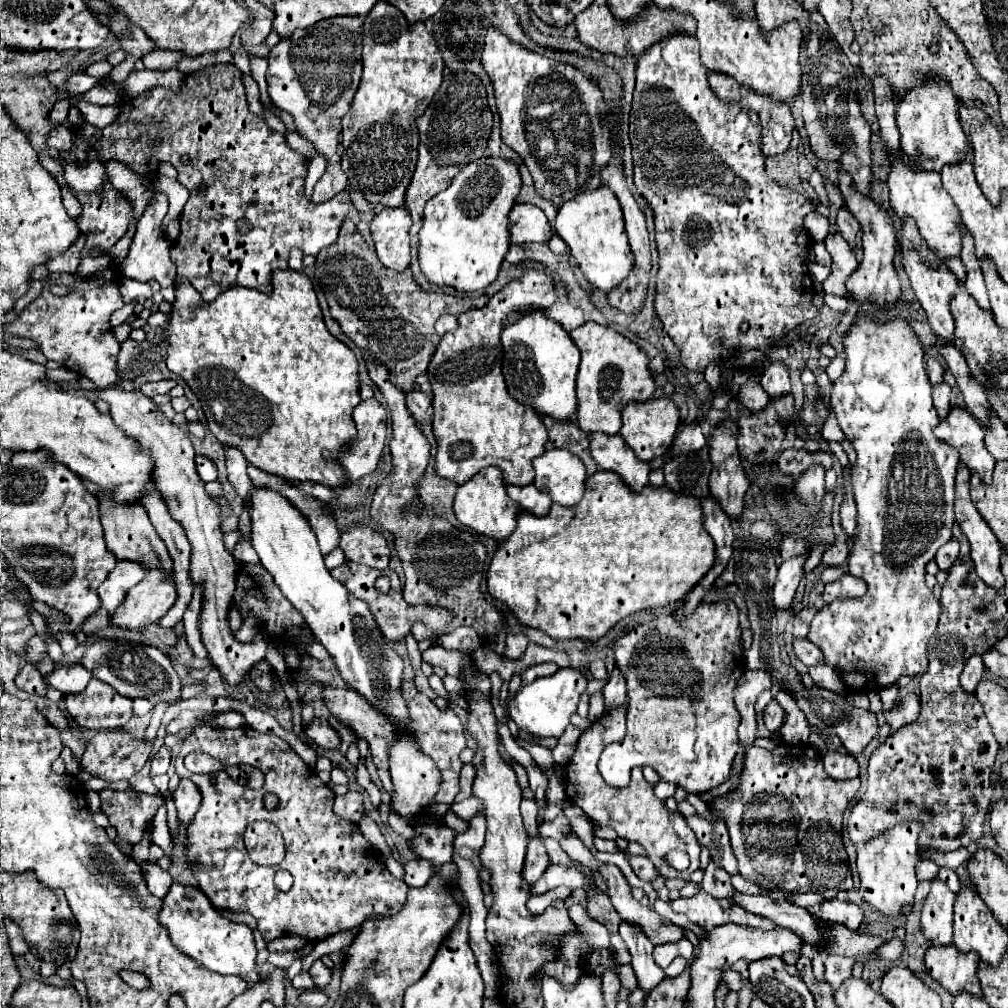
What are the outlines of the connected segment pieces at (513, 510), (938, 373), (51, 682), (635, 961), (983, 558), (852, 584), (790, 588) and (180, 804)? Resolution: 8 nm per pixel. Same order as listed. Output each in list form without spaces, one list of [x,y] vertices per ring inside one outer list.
[[[484,468],[474,476],[474,480],[458,486],[458,492],[454,496],[454,514],[460,524],[470,528],[476,534],[482,534],[486,538],[494,538],[496,542],[506,540],[510,532],[516,528],[516,516],[518,516],[518,504],[508,498],[506,484],[502,482],[502,470],[498,468]]]
[[[926,356],[926,374],[928,374],[932,386],[936,386],[936,384],[940,384],[940,382],[944,380],[944,378],[942,378],[944,370],[942,370],[940,362],[938,362],[936,358],[932,358],[932,356]]]
[[[66,664],[44,676],[44,684],[62,694],[76,694],[86,688],[92,674],[82,664]]]
[[[620,924],[620,936],[630,950],[630,956],[632,956],[630,966],[636,974],[638,988],[648,994],[652,988],[656,988],[666,978],[664,970],[658,968],[658,964],[652,958],[654,944],[650,942],[650,938],[642,934],[640,928],[630,926],[630,924]]]
[[[960,464],[958,466],[958,476],[956,476],[956,502],[954,502],[956,522],[958,522],[960,530],[966,534],[966,538],[970,542],[970,548],[972,548],[970,556],[974,560],[976,574],[984,580],[986,586],[996,588],[996,590],[1002,590],[1004,588],[1004,576],[1000,572],[1000,558],[1002,558],[1002,552],[1004,550],[1002,550],[998,538],[994,536],[994,532],[990,532],[990,526],[982,520],[980,512],[974,508],[974,504],[970,500],[970,484],[968,484],[968,480],[970,480],[970,470],[964,464]]]
[[[844,574],[840,580],[830,582],[824,586],[824,602],[834,602],[838,598],[860,598],[866,594],[866,582],[860,578],[854,578],[850,574]]]
[[[796,556],[796,558],[790,558],[784,564],[780,564],[776,584],[772,588],[774,608],[776,610],[790,610],[790,606],[794,602],[796,588],[798,588],[800,580],[802,580],[804,562],[806,562],[804,556]]]
[[[182,778],[176,792],[174,792],[174,804],[178,808],[178,818],[184,824],[190,824],[190,818],[196,814],[198,806],[200,806],[200,792],[198,786],[194,786],[192,780]]]

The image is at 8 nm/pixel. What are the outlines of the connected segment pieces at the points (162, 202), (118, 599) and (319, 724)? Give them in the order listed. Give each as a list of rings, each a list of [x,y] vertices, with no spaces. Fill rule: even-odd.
[[[158,192],[154,196],[154,202],[146,208],[146,212],[142,214],[142,218],[138,220],[136,224],[136,234],[134,234],[134,240],[132,240],[132,246],[126,254],[126,258],[120,262],[120,270],[126,278],[134,278],[138,282],[150,282],[150,280],[156,280],[162,288],[166,286],[172,286],[174,280],[176,280],[176,266],[170,258],[170,248],[172,248],[172,242],[168,242],[162,234],[162,220],[164,216],[168,214],[168,198],[166,194]]]
[[[120,560],[116,568],[110,572],[110,576],[98,586],[102,608],[106,608],[108,612],[114,612],[122,604],[126,592],[132,586],[136,586],[144,576],[146,576],[146,570],[140,564]]]
[[[314,718],[306,728],[304,728],[306,736],[312,738],[320,748],[338,748],[340,744],[340,736],[338,732],[324,720],[324,718]]]

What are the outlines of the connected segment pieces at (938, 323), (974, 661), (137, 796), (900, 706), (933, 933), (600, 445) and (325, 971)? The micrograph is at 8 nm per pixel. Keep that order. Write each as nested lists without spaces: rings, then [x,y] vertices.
[[[906,220],[902,224],[902,242],[904,242],[904,248],[902,248],[904,268],[906,268],[906,274],[910,278],[912,290],[914,290],[918,302],[922,304],[922,308],[928,316],[930,328],[942,342],[952,344],[954,342],[954,320],[952,320],[952,314],[950,314],[950,300],[952,300],[954,292],[958,290],[958,280],[946,266],[942,266],[938,270],[926,266],[926,262],[934,262],[934,254],[926,248],[922,236],[918,236],[918,232],[914,228],[914,220]]]
[[[972,656],[972,658],[968,660],[968,664],[966,664],[966,668],[964,668],[962,674],[960,674],[960,684],[962,684],[962,688],[964,688],[966,692],[974,694],[978,682],[982,680],[982,672],[984,672],[984,664],[980,662],[980,656]]]
[[[104,788],[100,794],[100,810],[108,816],[110,826],[116,828],[118,836],[136,844],[144,838],[144,826],[152,822],[158,806],[164,802],[162,796],[142,794],[136,790],[116,792]]]
[[[916,694],[904,696],[892,710],[884,710],[884,718],[896,732],[906,724],[912,724],[920,714],[920,698]]]
[[[938,878],[922,906],[920,930],[932,946],[948,946],[953,940],[954,892]]]
[[[602,432],[592,434],[590,452],[600,470],[616,472],[630,488],[634,488],[634,492],[640,492],[644,486],[648,486],[650,466],[638,460],[618,434],[614,436],[606,436]]]
[[[316,960],[316,962],[310,966],[310,976],[312,976],[312,980],[314,980],[318,986],[326,986],[326,984],[330,982],[332,972],[330,972],[328,966],[324,966],[320,960]]]

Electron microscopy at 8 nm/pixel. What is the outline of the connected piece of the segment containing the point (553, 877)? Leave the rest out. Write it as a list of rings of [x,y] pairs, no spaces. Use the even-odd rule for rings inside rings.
[[[548,864],[542,878],[532,886],[532,894],[546,894],[558,886],[568,886],[572,890],[584,890],[586,896],[596,892],[596,886],[592,880],[588,880],[578,868],[572,866],[560,866],[560,864]]]

